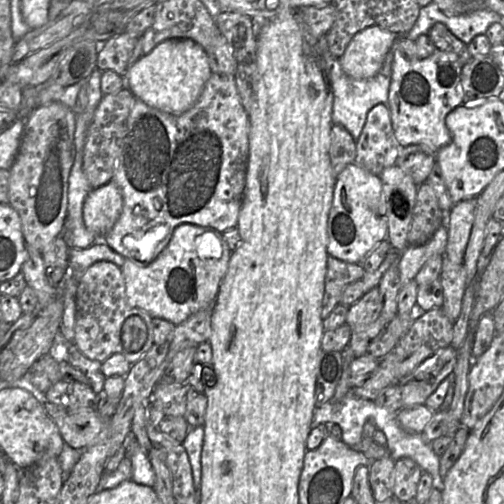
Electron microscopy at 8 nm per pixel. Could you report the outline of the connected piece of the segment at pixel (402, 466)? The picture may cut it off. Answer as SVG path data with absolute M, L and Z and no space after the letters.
M411 458L397 460L393 470L393 496L402 503L414 499L422 472Z

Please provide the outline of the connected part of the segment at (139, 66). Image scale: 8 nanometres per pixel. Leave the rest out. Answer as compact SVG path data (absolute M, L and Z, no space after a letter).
M168 39L159 43L125 73L127 88L135 98L160 111L181 114L198 100L212 71L206 51L192 39Z

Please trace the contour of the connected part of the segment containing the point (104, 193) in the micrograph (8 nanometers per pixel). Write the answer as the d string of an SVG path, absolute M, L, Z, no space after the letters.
M112 180L92 189L83 204L85 227L97 237L105 236L118 220L122 207L121 191Z

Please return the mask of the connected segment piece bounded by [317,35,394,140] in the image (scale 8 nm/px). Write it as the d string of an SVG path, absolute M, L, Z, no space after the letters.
M326 35L318 39L317 50L325 61L326 73L333 90L332 123L342 125L356 140L363 130L368 112L377 104L387 104L388 102L394 52L389 51L387 53L380 72L374 77L368 79L354 79L344 73L339 58L335 57L330 52Z

